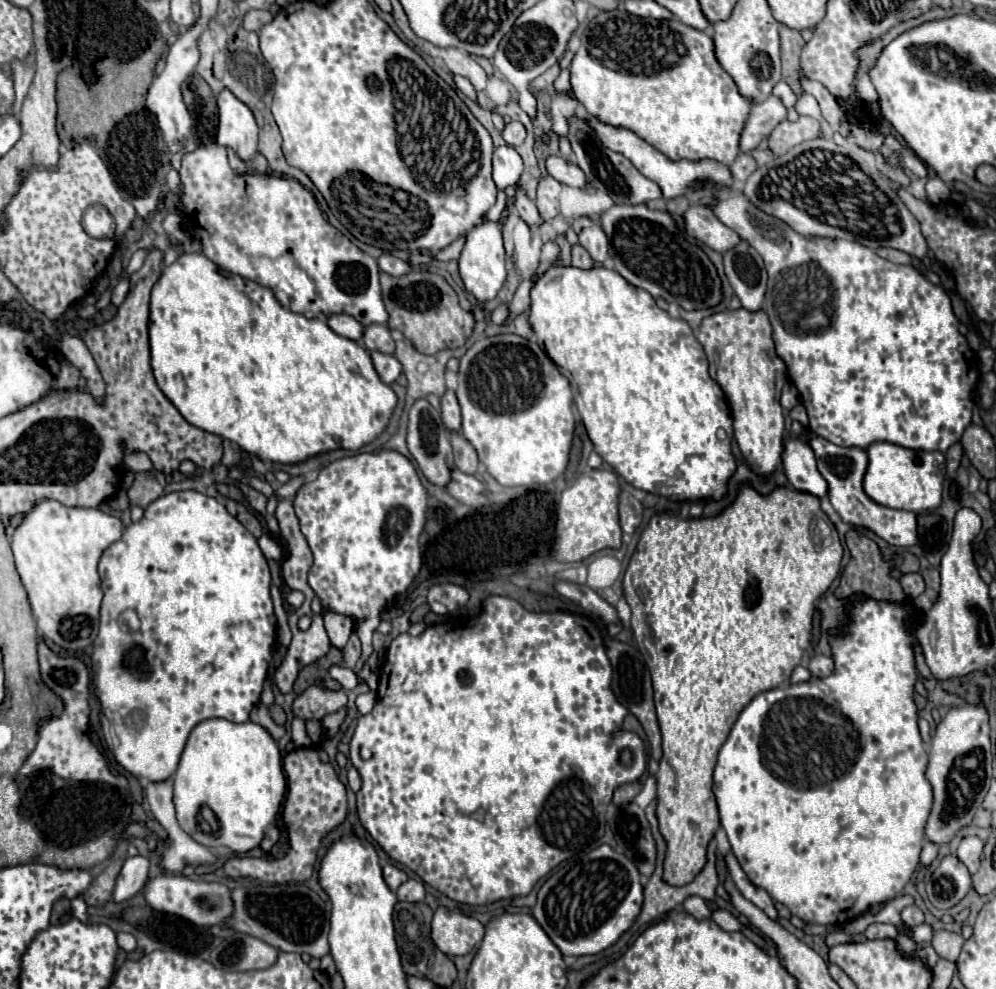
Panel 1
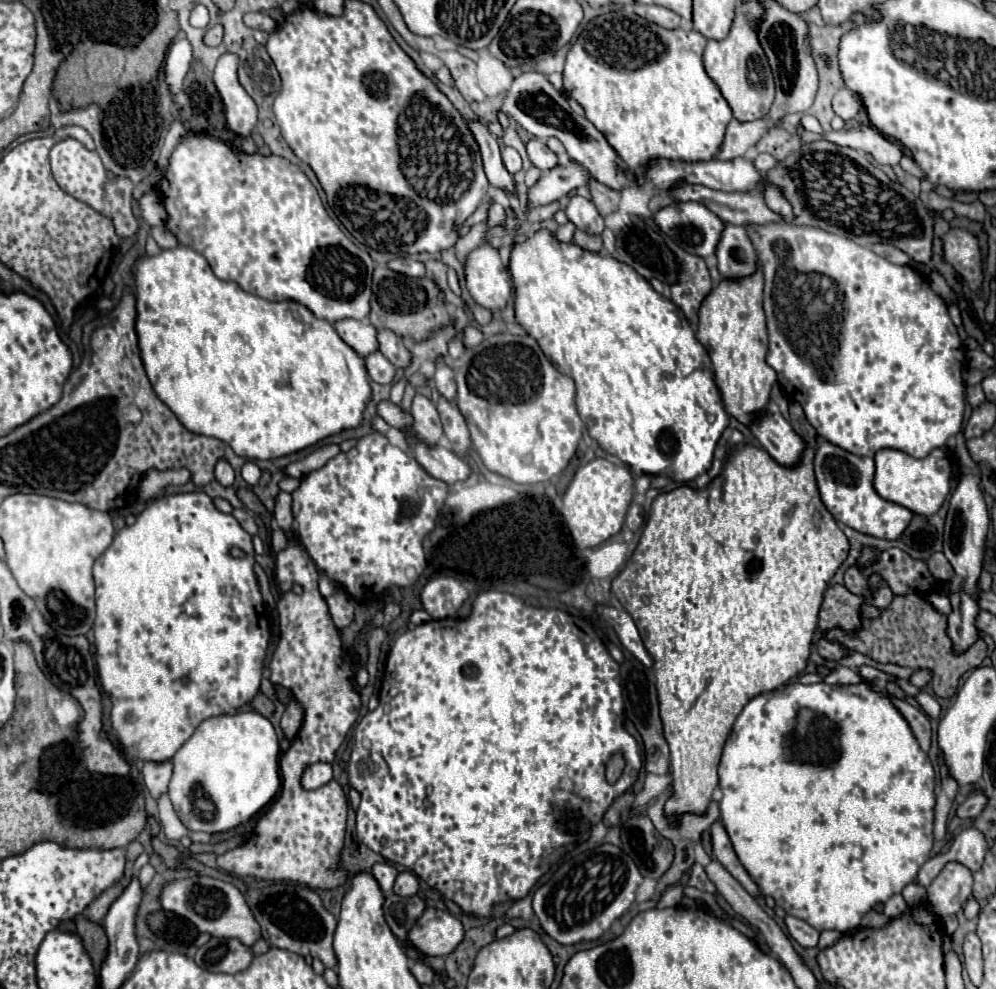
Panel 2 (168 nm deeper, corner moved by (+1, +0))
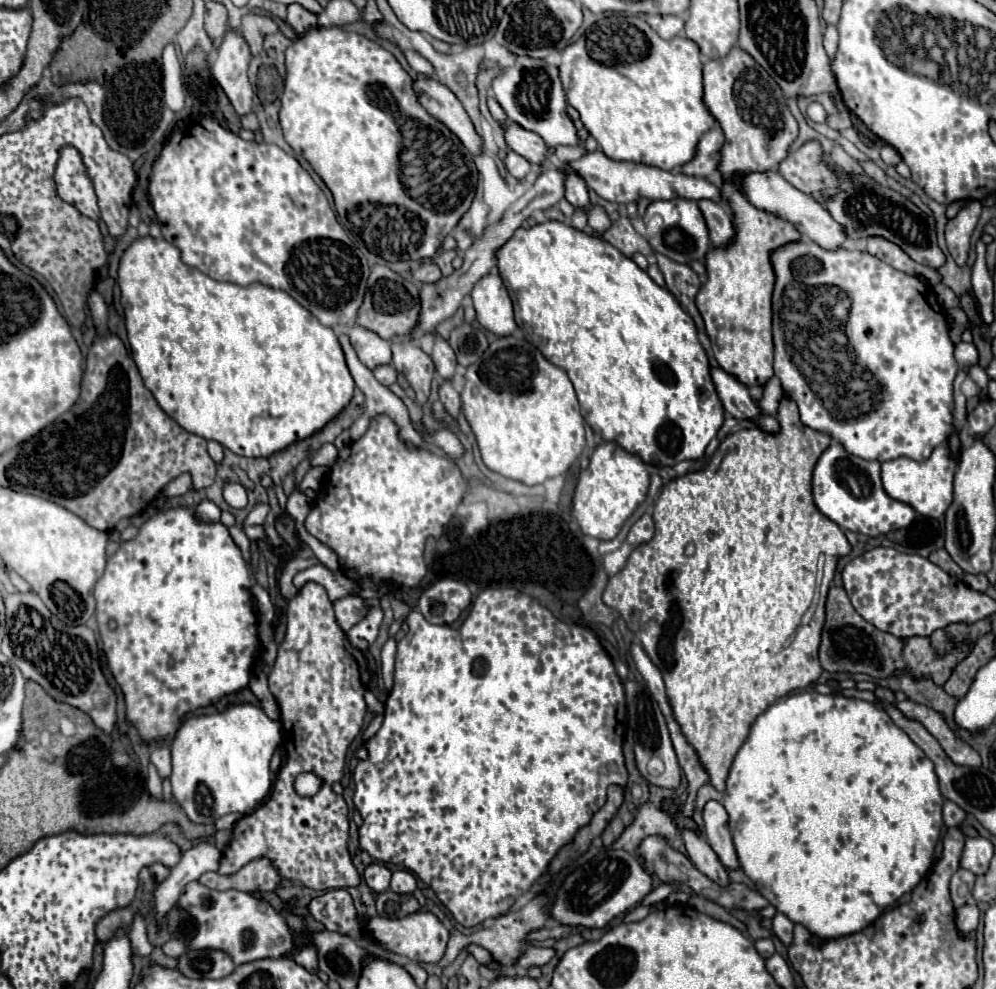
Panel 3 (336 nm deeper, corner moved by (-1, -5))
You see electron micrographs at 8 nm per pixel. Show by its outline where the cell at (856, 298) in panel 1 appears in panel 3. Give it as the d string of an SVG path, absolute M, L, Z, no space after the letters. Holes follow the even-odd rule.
M801 237L799 241L785 243L771 253L771 265L775 271L775 289L773 289L773 341L775 341L775 375L781 379L783 391L789 399L793 399L799 407L803 425L817 429L819 433L829 435L831 439L839 441L847 453L867 459L867 461L889 461L897 457L911 457L915 461L925 461L935 447L945 443L953 433L953 379L959 371L955 361L955 345L949 339L947 317L943 307L939 305L935 293L917 277L907 275L903 271L885 265L885 261L873 257L867 251L855 247L841 247L841 249L821 249L817 243Z

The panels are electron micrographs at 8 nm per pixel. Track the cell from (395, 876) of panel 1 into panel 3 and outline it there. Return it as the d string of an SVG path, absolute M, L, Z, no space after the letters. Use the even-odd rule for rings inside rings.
M369 865L363 873L363 879L375 893L383 893L389 889L391 871L385 865Z

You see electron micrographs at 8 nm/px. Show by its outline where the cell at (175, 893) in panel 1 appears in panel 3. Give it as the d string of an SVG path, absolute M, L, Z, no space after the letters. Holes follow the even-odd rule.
M193 881L183 889L177 905L185 909L191 917L195 917L199 923L199 935L195 937L195 941L191 941L191 949L221 949L231 955L235 965L263 957L281 957L283 953L293 951L295 961L299 965L303 965L311 973L317 971L315 947L295 949L293 935L285 925L285 919L267 901L255 899L249 893L237 889L217 891L201 885L199 881Z

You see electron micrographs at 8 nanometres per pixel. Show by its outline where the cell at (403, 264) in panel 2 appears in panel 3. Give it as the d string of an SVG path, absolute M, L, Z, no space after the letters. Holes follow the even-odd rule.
M423 263L417 269L411 269L411 277L417 283L435 283L441 279L441 271L435 263Z

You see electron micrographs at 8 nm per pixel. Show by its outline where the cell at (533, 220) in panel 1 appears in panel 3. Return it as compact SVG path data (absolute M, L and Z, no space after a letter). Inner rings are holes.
M419 79L415 81L415 91L419 95L421 105L443 125L447 125L461 143L469 149L471 155L483 153L483 139L473 127L473 121L469 119L465 107L461 101L441 83L435 79Z

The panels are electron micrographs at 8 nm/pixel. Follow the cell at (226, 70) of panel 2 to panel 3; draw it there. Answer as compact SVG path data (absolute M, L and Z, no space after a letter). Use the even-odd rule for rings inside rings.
M227 31L221 47L217 49L217 57L211 65L211 71L239 117L251 113L253 105L253 89L247 79L249 61L251 53L243 37L235 31Z

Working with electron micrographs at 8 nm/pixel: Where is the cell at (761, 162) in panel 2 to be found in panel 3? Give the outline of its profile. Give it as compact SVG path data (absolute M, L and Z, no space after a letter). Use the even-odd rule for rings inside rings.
M809 141L799 151L789 153L779 163L779 173L799 191L813 195L819 203L837 193L837 175L821 159L817 141Z

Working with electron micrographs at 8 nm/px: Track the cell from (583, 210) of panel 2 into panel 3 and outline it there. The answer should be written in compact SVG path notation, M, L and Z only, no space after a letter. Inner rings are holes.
M567 175L567 181L565 181L565 199L577 207L577 209L585 209L589 211L591 209L591 203L589 203L589 195L587 195L587 185L581 177L577 175Z

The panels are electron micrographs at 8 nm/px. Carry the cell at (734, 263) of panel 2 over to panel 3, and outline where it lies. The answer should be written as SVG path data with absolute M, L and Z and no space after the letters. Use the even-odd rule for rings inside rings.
M701 199L699 201L699 209L705 215L707 227L709 227L709 237L711 237L711 245L713 247L727 247L731 245L733 237L737 235L735 223L733 223L733 213L713 201Z

